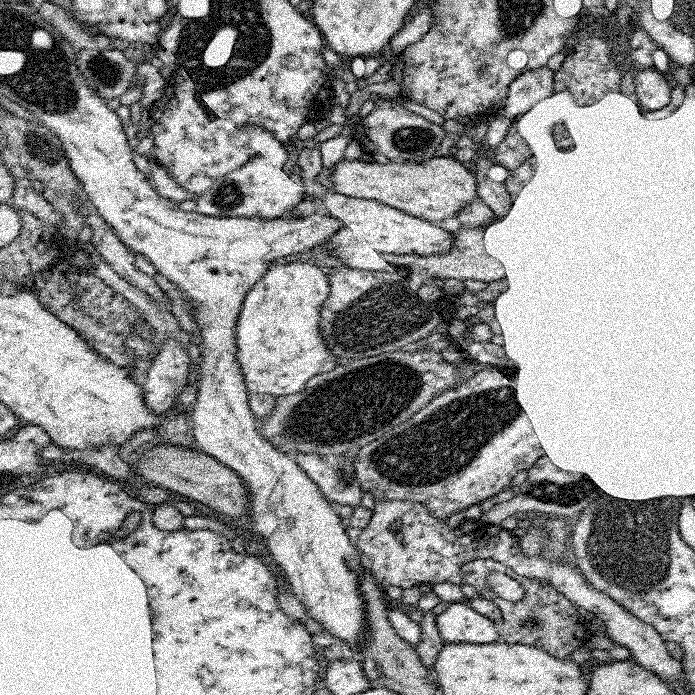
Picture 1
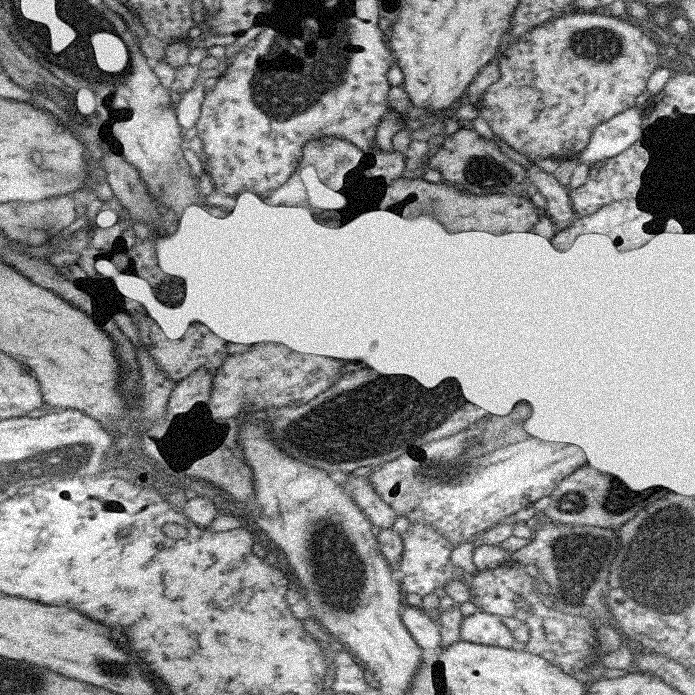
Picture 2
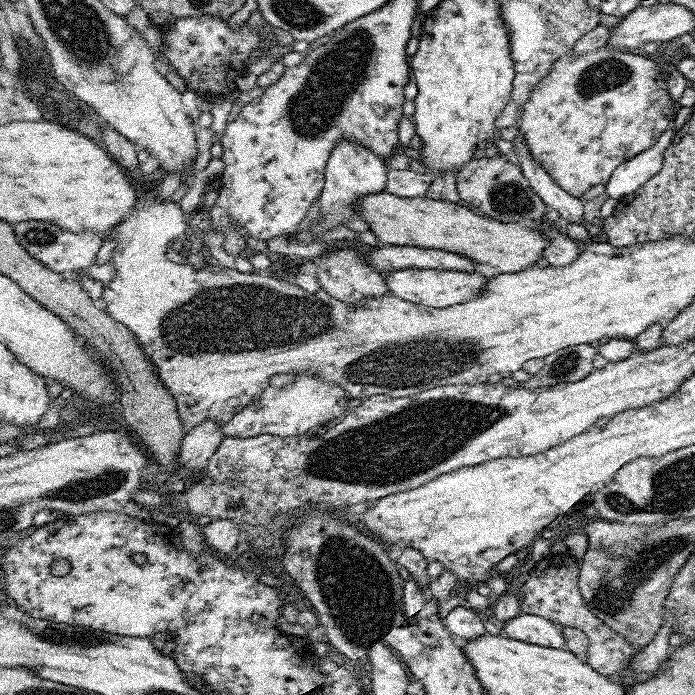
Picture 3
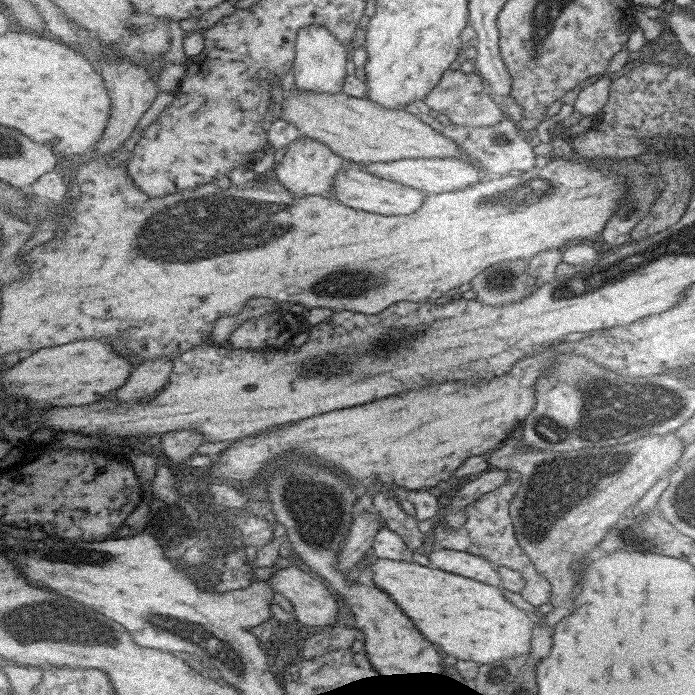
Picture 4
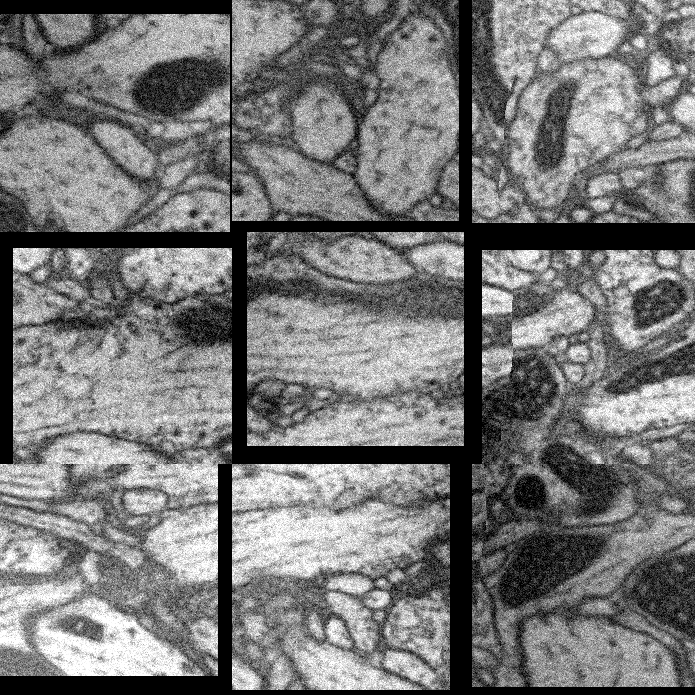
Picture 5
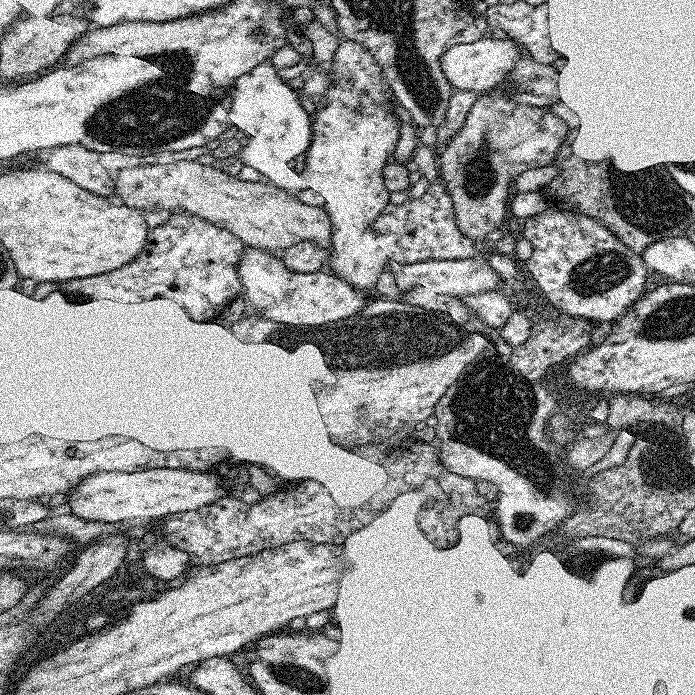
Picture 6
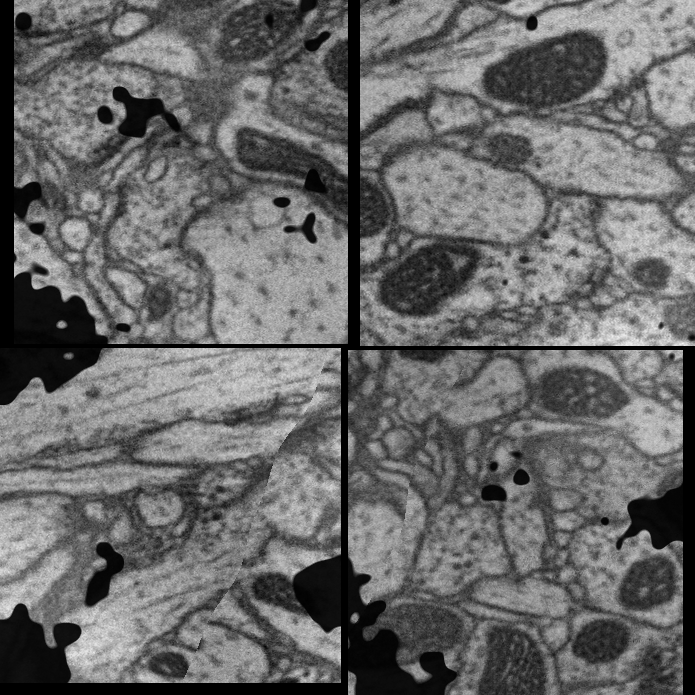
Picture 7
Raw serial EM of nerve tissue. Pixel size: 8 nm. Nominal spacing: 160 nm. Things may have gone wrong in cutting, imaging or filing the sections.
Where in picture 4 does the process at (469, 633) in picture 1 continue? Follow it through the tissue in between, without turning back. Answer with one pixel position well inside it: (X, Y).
(470, 565)

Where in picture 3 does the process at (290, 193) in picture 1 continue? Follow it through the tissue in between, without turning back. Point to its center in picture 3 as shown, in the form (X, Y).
(354, 171)

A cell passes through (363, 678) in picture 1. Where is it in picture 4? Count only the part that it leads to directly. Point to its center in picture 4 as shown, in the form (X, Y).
(314, 605)

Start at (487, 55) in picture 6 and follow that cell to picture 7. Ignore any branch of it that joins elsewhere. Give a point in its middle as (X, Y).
(502, 389)

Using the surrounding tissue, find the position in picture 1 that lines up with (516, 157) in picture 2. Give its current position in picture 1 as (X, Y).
(436, 122)

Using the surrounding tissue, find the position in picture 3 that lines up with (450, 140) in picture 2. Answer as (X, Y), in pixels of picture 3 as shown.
(479, 166)

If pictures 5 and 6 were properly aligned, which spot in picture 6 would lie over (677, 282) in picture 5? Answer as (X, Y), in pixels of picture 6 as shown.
(612, 259)

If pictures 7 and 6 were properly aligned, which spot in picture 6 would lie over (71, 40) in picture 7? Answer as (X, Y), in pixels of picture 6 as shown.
(379, 450)

